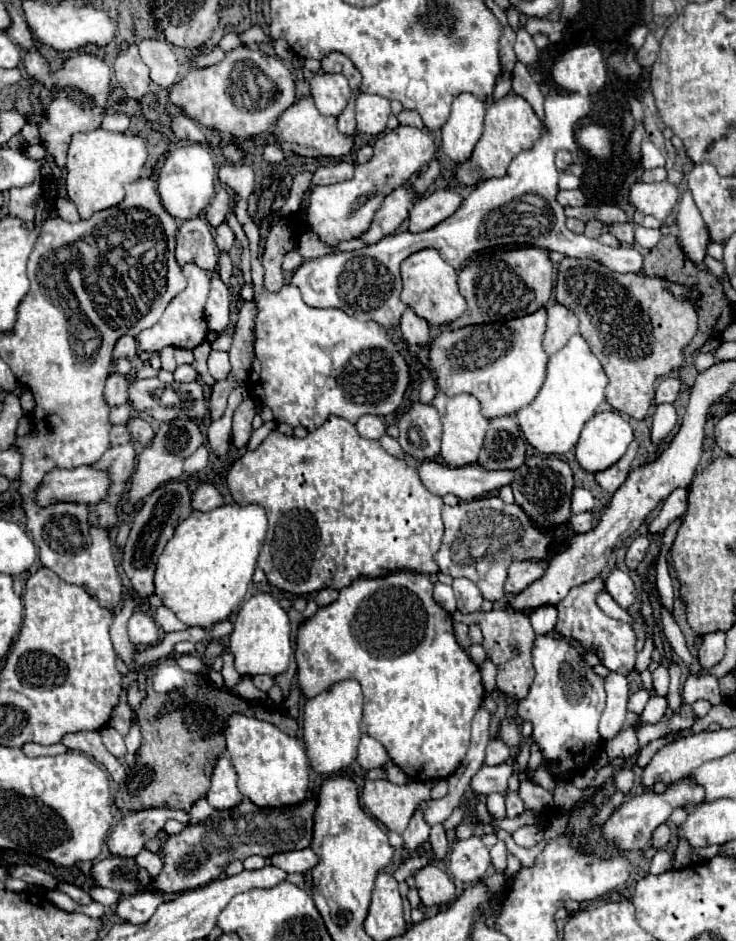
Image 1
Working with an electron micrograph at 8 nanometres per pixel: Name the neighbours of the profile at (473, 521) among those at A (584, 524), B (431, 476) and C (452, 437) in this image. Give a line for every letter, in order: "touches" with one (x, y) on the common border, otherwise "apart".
A: touches (570, 528)
B: touches (473, 499)
C: apart

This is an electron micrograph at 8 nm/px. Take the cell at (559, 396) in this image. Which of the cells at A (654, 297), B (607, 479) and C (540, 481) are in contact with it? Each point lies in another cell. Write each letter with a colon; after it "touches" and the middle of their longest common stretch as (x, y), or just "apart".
A: touches (598, 361)
B: apart
C: touches (547, 455)

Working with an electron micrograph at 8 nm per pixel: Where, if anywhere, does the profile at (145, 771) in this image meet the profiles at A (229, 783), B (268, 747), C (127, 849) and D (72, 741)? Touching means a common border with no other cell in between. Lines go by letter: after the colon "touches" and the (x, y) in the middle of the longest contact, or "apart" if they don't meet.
A: touches (212, 772)
B: touches (255, 718)
C: touches (159, 807)
D: touches (124, 777)

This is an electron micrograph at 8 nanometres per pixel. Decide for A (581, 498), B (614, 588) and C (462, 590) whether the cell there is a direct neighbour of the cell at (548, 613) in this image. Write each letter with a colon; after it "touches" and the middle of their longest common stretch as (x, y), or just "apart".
A: apart
B: apart
C: apart

